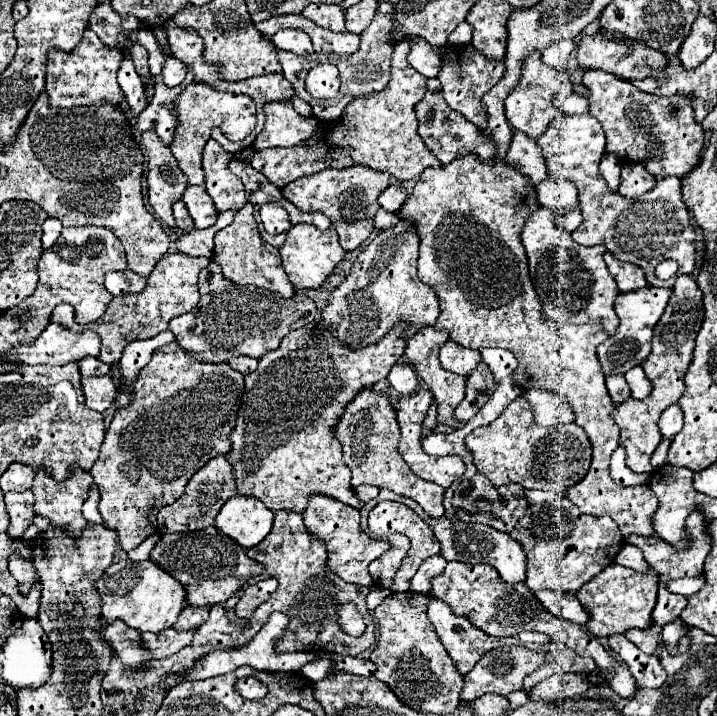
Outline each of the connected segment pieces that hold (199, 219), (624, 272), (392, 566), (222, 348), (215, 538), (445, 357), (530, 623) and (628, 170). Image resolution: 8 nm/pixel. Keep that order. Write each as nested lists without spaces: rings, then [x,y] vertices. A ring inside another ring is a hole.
[[[195,185],[187,187],[183,195],[183,203],[193,219],[195,229],[207,229],[217,221],[217,211],[213,209],[213,201],[203,187],[195,187]]]
[[[605,253],[605,263],[607,263],[607,269],[609,269],[611,277],[617,281],[617,287],[619,287],[621,293],[627,293],[631,289],[639,289],[639,287],[647,285],[645,275],[635,265],[621,263],[611,253]]]
[[[399,533],[390,534],[390,536],[382,537],[382,540],[391,544],[389,551],[385,551],[385,555],[377,557],[371,565],[369,565],[369,573],[375,581],[375,585],[389,589],[393,583],[393,575],[399,569],[405,553],[409,551],[409,539]]]
[[[211,261],[199,277],[201,301],[185,319],[173,319],[169,323],[171,333],[177,343],[195,359],[203,363],[227,363],[233,357],[249,355],[261,357],[267,351],[273,351],[281,339],[299,329],[301,325],[313,323],[317,319],[317,305],[307,295],[295,295],[283,299],[277,293],[269,293],[257,287],[243,287],[223,277],[221,267]]]
[[[207,527],[197,533],[163,533],[157,545],[151,549],[153,563],[157,563],[171,577],[185,587],[185,601],[197,607],[211,607],[227,601],[241,589],[247,579],[263,573],[263,565],[249,559],[241,545],[225,537],[217,527]]]
[[[447,341],[439,351],[441,365],[457,375],[471,375],[471,371],[481,363],[481,355],[477,349],[467,349],[463,345],[457,345],[455,341]]]
[[[447,563],[445,571],[431,579],[431,595],[441,599],[451,607],[451,611],[459,617],[469,619],[477,629],[485,631],[487,635],[495,637],[511,637],[519,635],[521,631],[541,631],[553,637],[557,643],[563,643],[571,651],[575,651],[581,657],[591,657],[599,669],[599,673],[605,675],[611,689],[623,697],[631,699],[637,693],[635,677],[629,673],[629,667],[625,661],[617,661],[609,655],[609,651],[597,641],[595,635],[587,633],[585,627],[575,625],[571,621],[565,621],[563,617],[553,617],[553,613],[545,611],[541,603],[535,599],[533,591],[527,589],[525,583],[517,585],[505,585],[501,581],[499,573],[491,565],[467,565],[467,563]]]
[[[629,163],[621,169],[619,193],[623,197],[639,197],[641,193],[653,189],[653,185],[655,185],[655,177],[647,173],[643,163]]]

